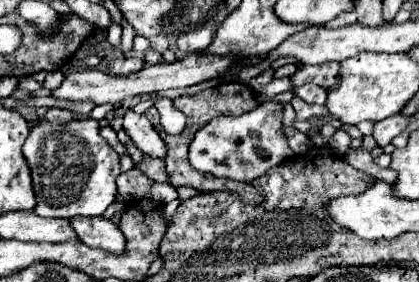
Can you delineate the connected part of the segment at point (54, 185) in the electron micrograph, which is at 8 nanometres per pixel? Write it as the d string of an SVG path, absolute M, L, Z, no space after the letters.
M95 119L75 121L69 125L53 125L43 121L31 127L31 133L23 145L23 153L31 167L33 189L37 197L35 213L39 217L101 217L105 209L115 201L115 179L121 173L119 155L97 131L99 121Z

